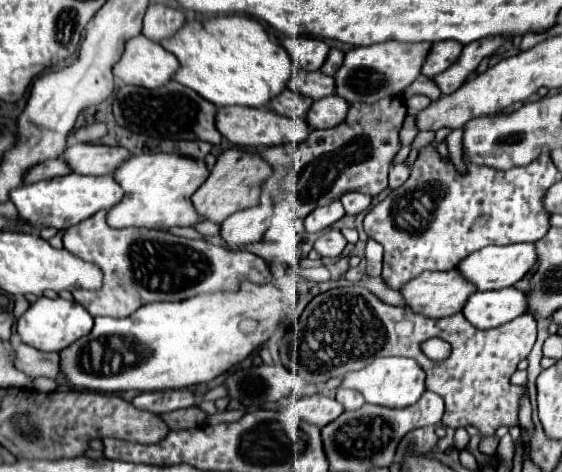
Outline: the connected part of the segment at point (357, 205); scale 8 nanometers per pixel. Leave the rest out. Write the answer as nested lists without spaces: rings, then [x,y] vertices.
[[[347,192],[345,196],[341,196],[341,204],[345,206],[347,214],[359,214],[369,208],[371,196],[363,194],[363,192]]]

